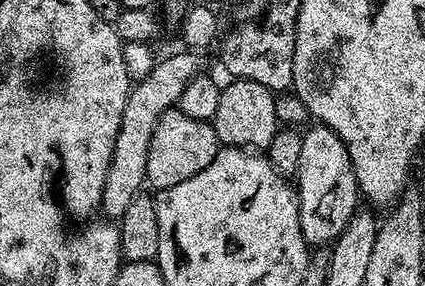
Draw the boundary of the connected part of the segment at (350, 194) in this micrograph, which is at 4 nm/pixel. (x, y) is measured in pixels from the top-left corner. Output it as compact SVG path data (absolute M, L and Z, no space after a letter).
M312 125L303 132L303 136L302 153L298 156L298 169L294 176L296 198L300 201L302 237L308 242L309 248L324 249L336 242L342 229L346 229L346 221L350 221L352 214L358 210L356 174L350 161L350 153L346 153L346 145L342 145L342 137L338 137L338 133L334 133L331 127Z

